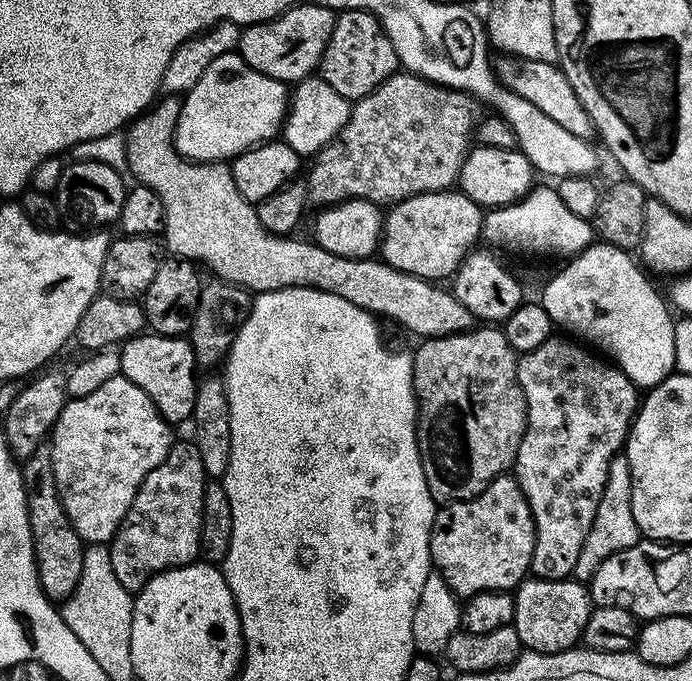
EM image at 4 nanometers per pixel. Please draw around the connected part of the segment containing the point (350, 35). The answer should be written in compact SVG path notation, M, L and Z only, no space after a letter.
M349 8L337 15L330 42L326 42L326 50L320 59L318 75L327 84L334 86L334 90L338 90L342 98L355 102L369 96L397 70L394 42L390 42L380 19L373 12L366 12L363 8Z

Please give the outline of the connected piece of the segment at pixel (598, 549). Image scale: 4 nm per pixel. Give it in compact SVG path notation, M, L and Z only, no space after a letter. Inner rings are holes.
M627 455L615 456L610 462L610 470L606 474L606 486L602 486L602 498L598 498L598 510L594 510L594 522L590 526L590 534L586 534L586 542L582 542L582 550L578 553L572 576L581 582L591 581L594 570L610 558L610 554L618 554L618 550L626 550L641 539L638 522L634 522L634 506L632 505L632 475Z

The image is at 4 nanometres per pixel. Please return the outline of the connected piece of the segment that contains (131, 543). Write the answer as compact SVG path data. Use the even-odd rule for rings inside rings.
M191 439L173 443L171 450L166 454L166 458L158 466L154 466L154 470L150 470L146 474L146 478L142 482L142 486L138 490L138 494L134 498L134 502L130 506L130 510L126 514L126 518L120 523L120 529L116 535L112 537L107 545L110 554L110 566L114 566L114 574L118 578L118 582L122 582L122 586L126 586L126 590L130 593L137 593L150 578L154 578L159 572L165 572L171 568L181 568L187 564L193 563L200 556L200 527L202 526L202 494L204 493L204 485L206 477L204 467L202 466L202 454L198 454L198 446Z

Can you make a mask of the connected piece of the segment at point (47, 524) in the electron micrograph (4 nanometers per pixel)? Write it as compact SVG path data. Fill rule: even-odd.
M47 443L38 446L28 460L23 461L20 473L26 490L26 506L30 518L32 553L36 555L36 573L44 595L53 602L70 598L78 578L82 578L82 558L86 547L79 534L70 526L62 498L58 498L58 486L54 482L52 450Z

